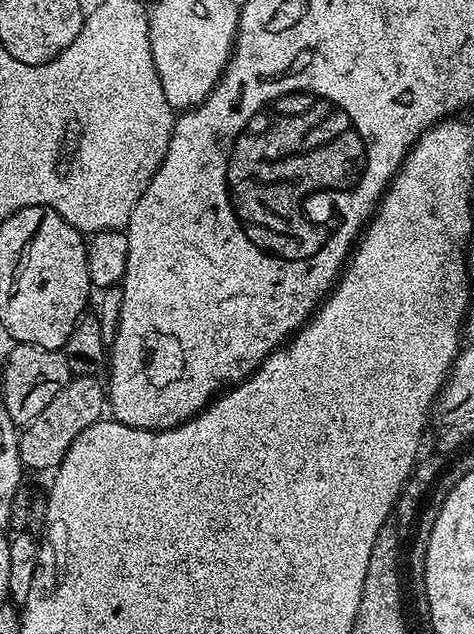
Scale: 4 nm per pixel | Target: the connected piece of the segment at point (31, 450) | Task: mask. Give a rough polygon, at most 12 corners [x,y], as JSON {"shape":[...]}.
{"shape":[[73,376],[20,435],[25,470],[55,470],[106,413],[99,376]]}

